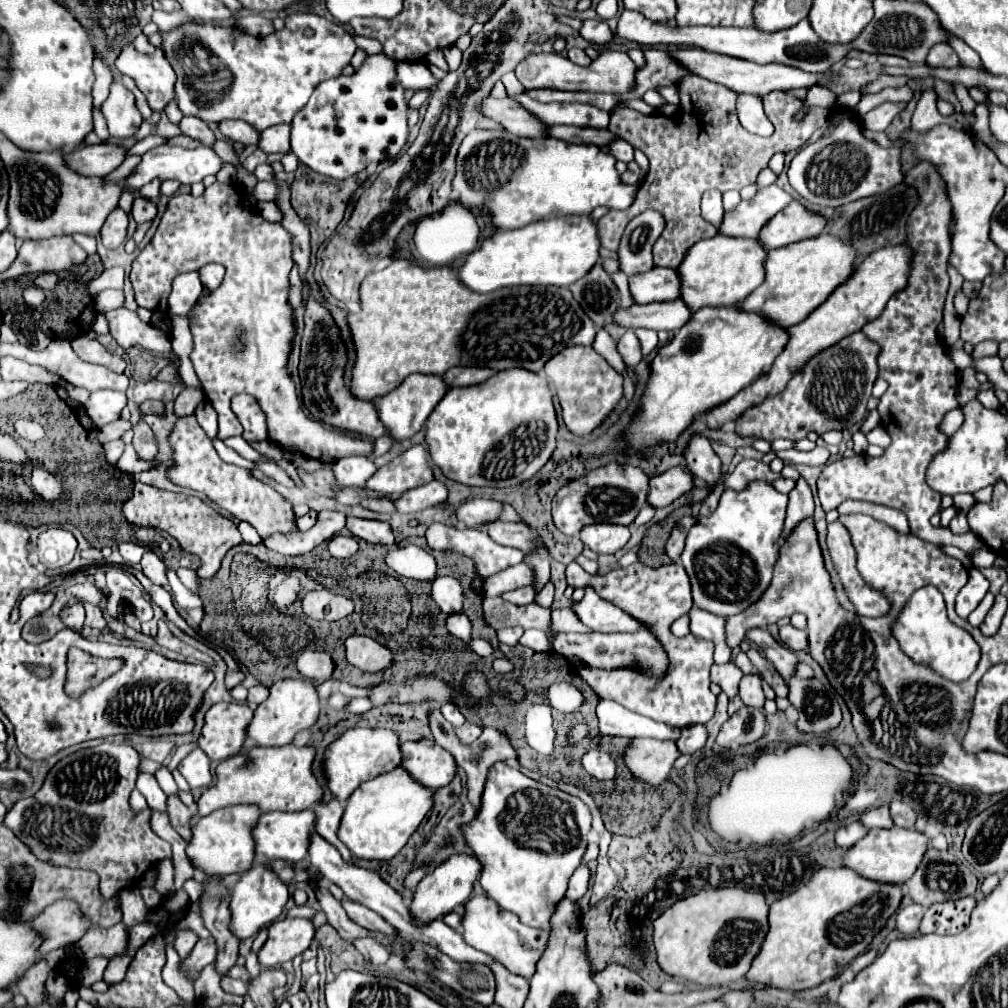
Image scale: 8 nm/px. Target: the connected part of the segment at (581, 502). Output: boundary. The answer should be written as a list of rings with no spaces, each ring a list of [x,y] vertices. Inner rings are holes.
[[[606,466],[598,468],[578,480],[568,482],[552,500],[552,518],[556,528],[566,534],[578,534],[586,524],[592,522],[608,522],[608,524],[622,524],[630,526],[648,498],[650,476],[644,474],[640,468],[634,466]]]

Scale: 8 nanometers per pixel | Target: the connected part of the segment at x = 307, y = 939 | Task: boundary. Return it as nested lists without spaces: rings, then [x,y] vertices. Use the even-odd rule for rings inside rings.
[[[280,918],[270,924],[268,940],[258,952],[264,968],[276,968],[302,954],[314,938],[314,926],[308,918]]]

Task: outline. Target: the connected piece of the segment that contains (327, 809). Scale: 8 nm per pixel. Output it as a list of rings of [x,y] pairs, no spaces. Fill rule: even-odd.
[[[332,798],[332,800],[326,802],[326,804],[324,804],[324,802],[316,804],[316,806],[312,808],[312,812],[316,814],[316,822],[314,822],[316,832],[320,832],[322,838],[326,838],[328,842],[336,844],[336,848],[340,850],[344,862],[350,862],[350,858],[352,858],[350,850],[336,838],[336,830],[338,830],[338,822],[340,822],[340,816],[342,816],[342,812],[344,812],[344,806],[342,806],[336,798]]]

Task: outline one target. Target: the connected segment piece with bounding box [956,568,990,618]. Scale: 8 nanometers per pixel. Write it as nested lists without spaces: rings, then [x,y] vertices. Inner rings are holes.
[[[970,568],[970,578],[968,578],[966,586],[956,596],[958,616],[968,618],[968,614],[982,602],[988,588],[990,588],[990,582],[984,578],[984,574],[978,568]]]

